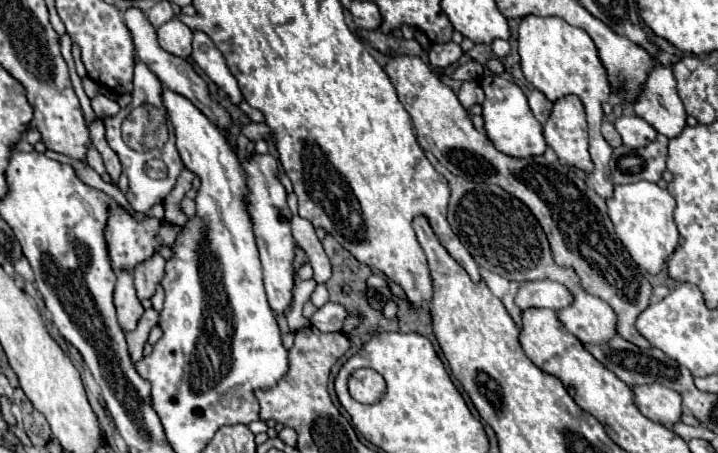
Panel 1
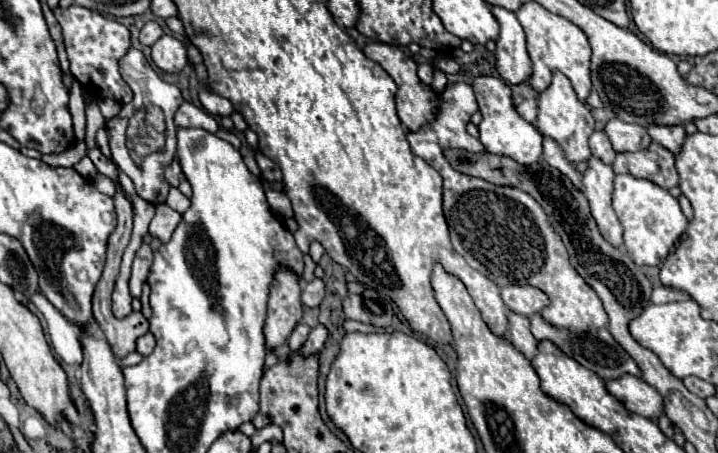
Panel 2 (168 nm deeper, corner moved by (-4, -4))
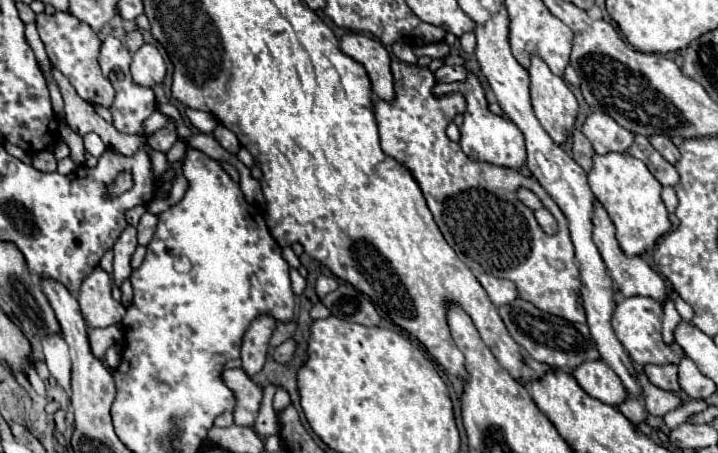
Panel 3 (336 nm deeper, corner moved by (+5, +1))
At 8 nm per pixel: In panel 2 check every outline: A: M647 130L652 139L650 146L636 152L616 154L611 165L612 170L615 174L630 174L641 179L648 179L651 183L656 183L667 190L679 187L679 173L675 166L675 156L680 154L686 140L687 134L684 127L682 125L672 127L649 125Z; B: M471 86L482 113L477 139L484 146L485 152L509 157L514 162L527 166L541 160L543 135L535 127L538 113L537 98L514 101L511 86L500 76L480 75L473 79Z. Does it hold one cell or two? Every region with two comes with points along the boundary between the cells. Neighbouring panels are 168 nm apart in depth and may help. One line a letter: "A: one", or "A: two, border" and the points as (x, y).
A: two, border (652, 141), (664, 146), (674, 156)
B: two, border (515, 101), (515, 110), (534, 126)

